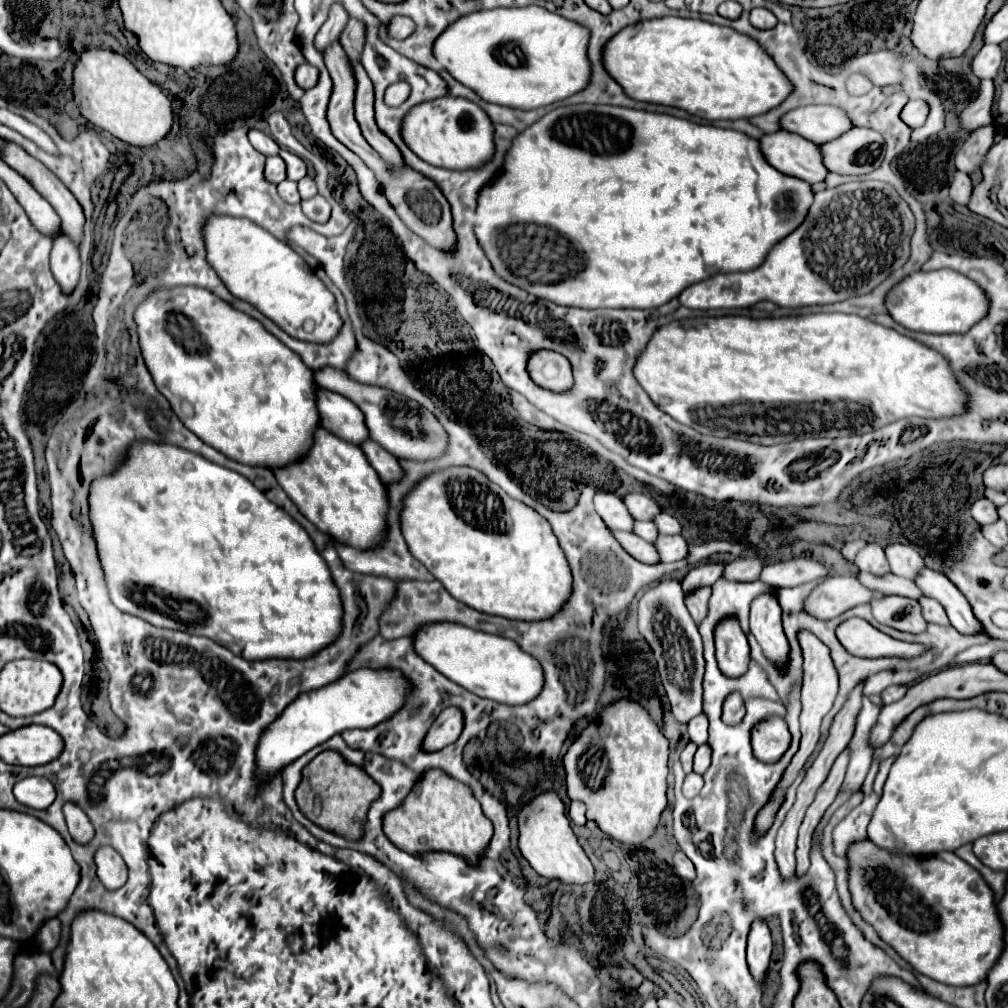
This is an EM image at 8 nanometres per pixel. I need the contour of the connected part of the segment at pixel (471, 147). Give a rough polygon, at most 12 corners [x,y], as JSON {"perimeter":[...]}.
{"perimeter":[[466,98],[408,110],[402,140],[438,168],[476,168],[494,126]]}

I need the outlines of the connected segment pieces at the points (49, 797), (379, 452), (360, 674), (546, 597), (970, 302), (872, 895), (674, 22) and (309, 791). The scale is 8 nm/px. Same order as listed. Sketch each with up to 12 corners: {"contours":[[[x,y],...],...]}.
{"contours":[[[40,776],[16,782],[14,796],[24,806],[46,810],[56,790]],[[374,440],[360,444],[384,484],[400,480],[402,468]],[[354,670],[306,692],[264,730],[264,780],[324,740],[388,720],[396,670]],[[450,466],[400,530],[456,600],[544,620],[572,592],[548,520]],[[954,270],[912,272],[886,294],[896,324],[968,332],[988,308]],[[870,838],[846,852],[852,906],[914,970],[986,980],[1004,930],[954,852]],[[666,16],[628,24],[602,62],[626,96],[708,120],[790,92],[760,44]],[[324,750],[304,766],[296,804],[352,840],[380,786]]]}

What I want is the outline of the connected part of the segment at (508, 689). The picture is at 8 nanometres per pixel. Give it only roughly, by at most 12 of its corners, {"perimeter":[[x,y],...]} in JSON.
{"perimeter":[[424,624],[414,650],[480,698],[526,704],[540,662],[514,640]]}

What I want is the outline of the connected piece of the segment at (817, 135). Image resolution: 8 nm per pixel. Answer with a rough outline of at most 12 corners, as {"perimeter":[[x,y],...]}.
{"perimeter":[[800,106],[780,130],[824,144],[844,134],[848,116],[832,106]]}

